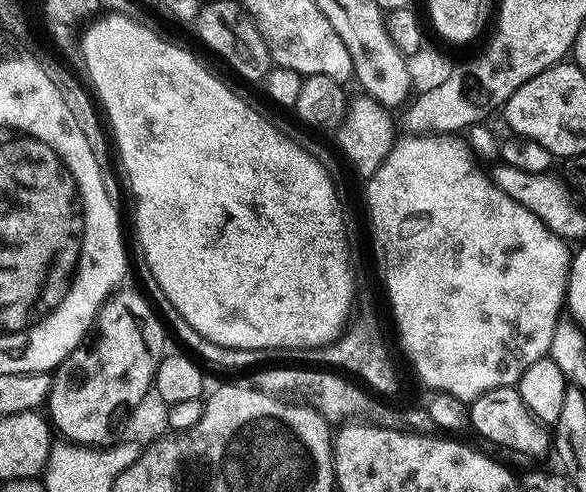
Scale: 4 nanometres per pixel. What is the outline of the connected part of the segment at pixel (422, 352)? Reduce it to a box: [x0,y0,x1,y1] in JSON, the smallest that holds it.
[366,134,569,402]

